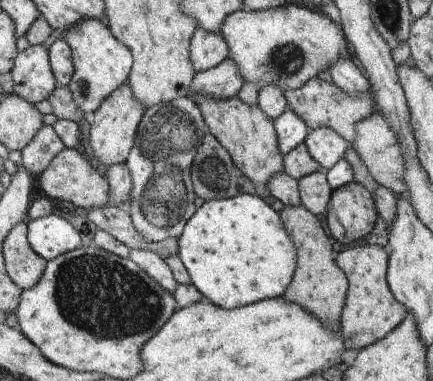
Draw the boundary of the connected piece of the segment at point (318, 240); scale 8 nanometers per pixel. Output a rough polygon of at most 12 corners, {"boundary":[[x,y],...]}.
{"boundary":[[304,205],[284,206],[297,254],[282,297],[341,328],[348,279]]}

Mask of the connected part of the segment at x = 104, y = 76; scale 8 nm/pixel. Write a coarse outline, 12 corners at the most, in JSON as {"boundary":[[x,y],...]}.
{"boundary":[[96,18],[64,38],[72,47],[69,85],[91,117],[129,81],[134,55]]}

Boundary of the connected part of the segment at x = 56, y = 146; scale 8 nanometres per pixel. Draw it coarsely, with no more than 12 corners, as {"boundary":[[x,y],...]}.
{"boundary":[[44,126],[21,150],[22,165],[41,175],[66,146]]}

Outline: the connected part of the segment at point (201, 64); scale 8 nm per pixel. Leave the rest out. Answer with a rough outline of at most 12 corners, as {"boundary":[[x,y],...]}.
{"boundary":[[197,28],[191,40],[195,72],[229,58],[220,32]]}

